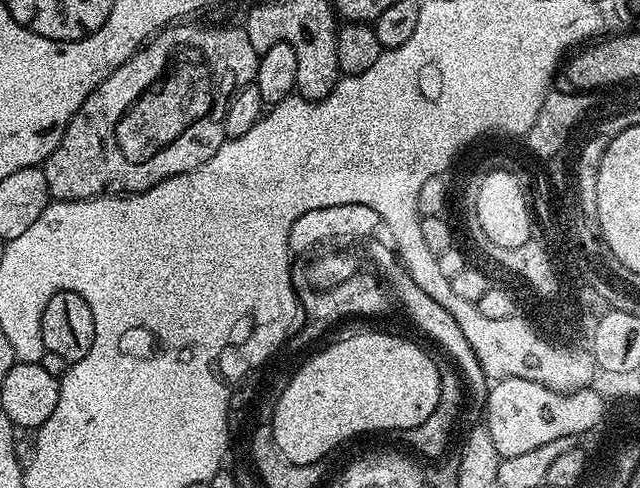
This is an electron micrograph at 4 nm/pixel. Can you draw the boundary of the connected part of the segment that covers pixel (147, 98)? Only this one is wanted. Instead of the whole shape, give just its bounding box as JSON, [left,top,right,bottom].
[43,22,259,200]

